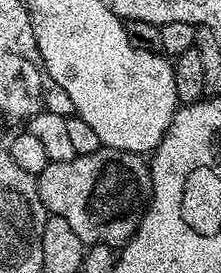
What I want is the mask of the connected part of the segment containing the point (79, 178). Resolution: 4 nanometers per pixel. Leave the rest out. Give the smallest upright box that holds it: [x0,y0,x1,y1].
[36,146,152,249]

